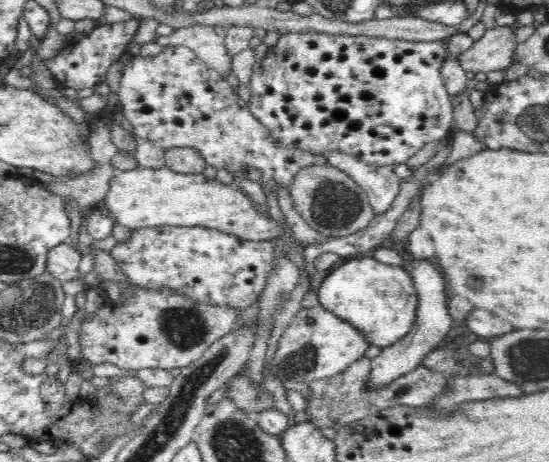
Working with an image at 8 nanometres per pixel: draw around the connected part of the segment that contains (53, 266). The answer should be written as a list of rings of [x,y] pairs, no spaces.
[[[68,242],[53,247],[47,253],[47,273],[56,277],[61,283],[78,279],[78,263],[81,258],[80,252],[69,246]]]

